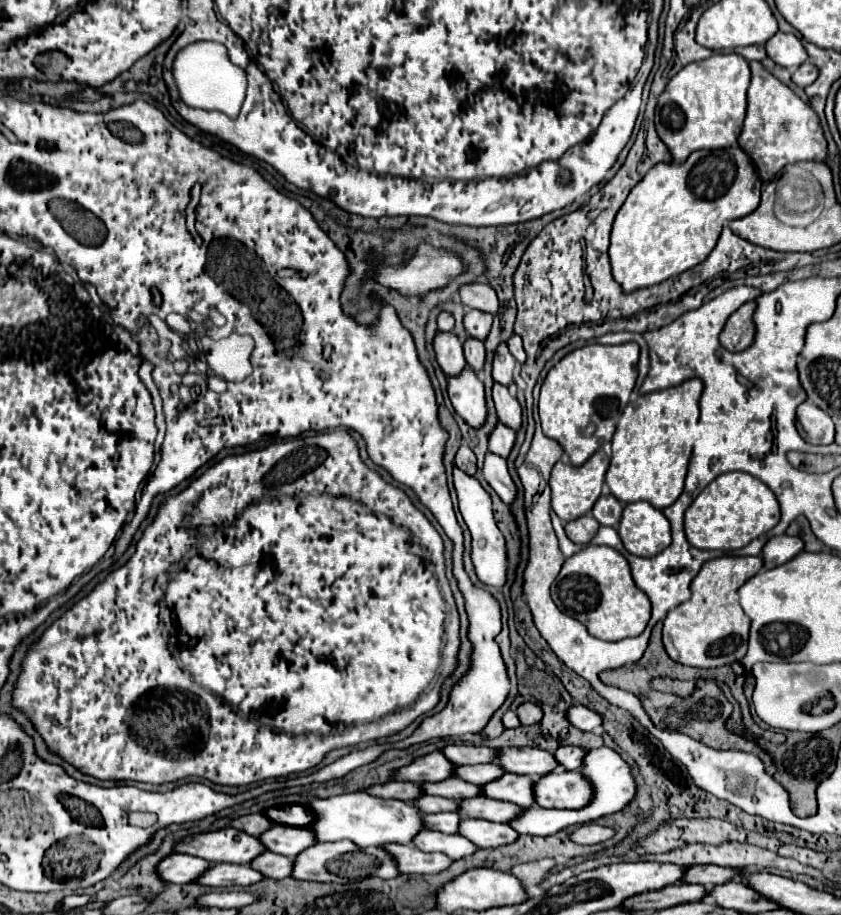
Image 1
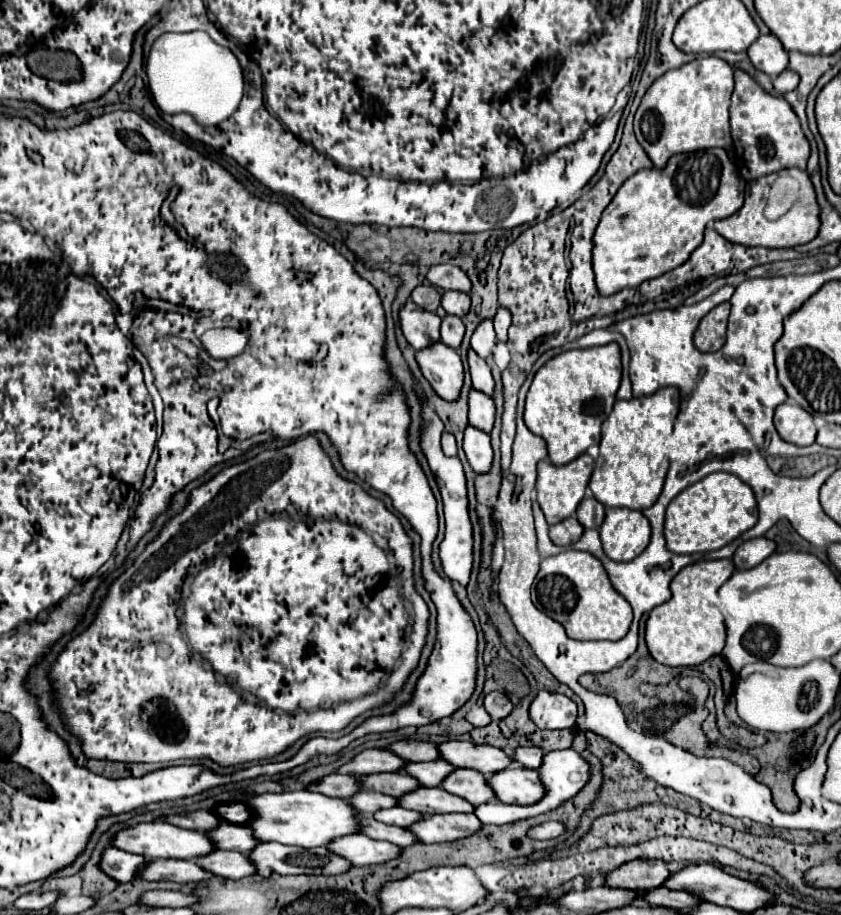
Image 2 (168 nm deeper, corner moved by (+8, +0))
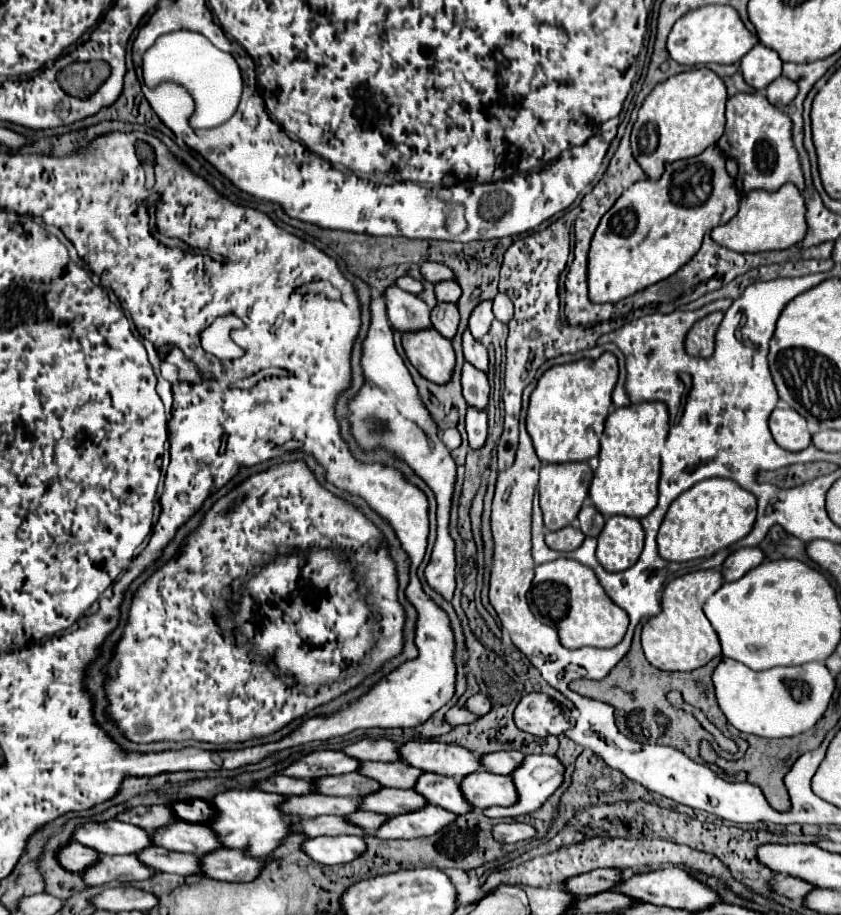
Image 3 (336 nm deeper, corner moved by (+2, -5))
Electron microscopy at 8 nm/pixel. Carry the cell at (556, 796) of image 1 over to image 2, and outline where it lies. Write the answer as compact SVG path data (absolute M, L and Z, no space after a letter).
M511 766L501 770L493 778L489 778L491 788L497 794L499 802L507 804L533 804L545 796L545 788L541 786L541 778L537 770Z

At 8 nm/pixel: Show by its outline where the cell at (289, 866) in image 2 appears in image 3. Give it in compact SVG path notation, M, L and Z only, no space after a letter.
M219 849L203 855L203 877L219 881L253 881L263 865L265 857L245 857L241 851Z

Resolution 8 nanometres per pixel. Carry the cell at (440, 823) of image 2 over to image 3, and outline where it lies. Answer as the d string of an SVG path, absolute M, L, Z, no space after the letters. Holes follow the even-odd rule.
M421 807L419 811L403 813L387 817L387 823L375 831L375 837L379 839L415 839L415 837L427 837L437 831L441 831L445 825L455 821L455 813L445 811L441 807ZM381 835L411 835L411 837L381 837Z

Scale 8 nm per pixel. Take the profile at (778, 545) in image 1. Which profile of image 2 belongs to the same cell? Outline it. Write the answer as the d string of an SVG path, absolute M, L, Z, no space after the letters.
M753 538L743 542L733 556L733 562L737 570L749 570L763 562L763 558L769 558L777 550L777 544L769 538Z

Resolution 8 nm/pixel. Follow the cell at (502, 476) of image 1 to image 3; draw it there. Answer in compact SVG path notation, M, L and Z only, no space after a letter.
M477 407L467 409L467 435L469 445L479 449L487 439L487 411L479 411Z

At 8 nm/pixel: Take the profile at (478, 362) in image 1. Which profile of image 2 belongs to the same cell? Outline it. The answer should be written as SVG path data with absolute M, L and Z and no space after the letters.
M447 314L443 318L443 324L441 324L441 342L447 344L449 348L457 350L463 342L463 336L465 336L465 326L463 326L461 318Z

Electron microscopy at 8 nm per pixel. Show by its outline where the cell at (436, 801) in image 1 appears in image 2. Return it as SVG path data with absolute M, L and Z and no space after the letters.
M363 790L363 792L355 794L351 798L351 802L353 802L353 806L357 806L357 810L361 810L367 816L373 816L377 810L383 810L383 808L399 806L397 798L381 794L381 792L373 792L373 790Z

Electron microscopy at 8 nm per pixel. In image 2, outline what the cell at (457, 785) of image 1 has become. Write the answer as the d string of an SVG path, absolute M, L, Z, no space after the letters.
M395 772L395 774L377 774L377 776L361 776L359 778L367 790L377 790L385 792L389 796L399 796L399 794L409 794L409 790L421 788L417 778L409 778L405 772Z

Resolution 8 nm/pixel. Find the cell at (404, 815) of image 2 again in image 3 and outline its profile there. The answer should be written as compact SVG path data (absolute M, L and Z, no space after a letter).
M355 811L355 815L345 815L345 821L359 827L359 829L365 829L365 831L375 831L375 827L379 827L387 817L385 815L379 815L379 813L369 813L369 811Z

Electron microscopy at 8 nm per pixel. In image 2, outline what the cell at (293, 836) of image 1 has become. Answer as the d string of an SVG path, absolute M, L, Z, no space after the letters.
M223 822L221 826L217 826L215 830L211 830L207 834L215 840L219 850L237 850L237 852L249 854L249 850L253 850L253 846L257 846L257 838L249 826Z

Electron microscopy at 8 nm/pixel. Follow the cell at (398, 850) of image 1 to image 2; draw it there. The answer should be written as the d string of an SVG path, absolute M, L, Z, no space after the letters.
M353 834L345 838L337 838L327 846L331 852L345 856L355 866L375 866L385 864L393 858L399 858L401 848L391 842L379 842L365 834Z

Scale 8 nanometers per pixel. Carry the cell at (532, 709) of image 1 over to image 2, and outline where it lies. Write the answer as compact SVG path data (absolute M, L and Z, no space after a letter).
M491 692L485 696L485 710L491 714L493 720L501 720L513 712L513 704L509 702L505 692Z

